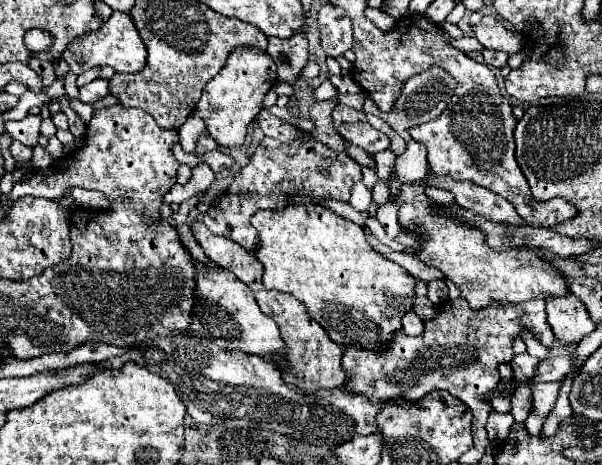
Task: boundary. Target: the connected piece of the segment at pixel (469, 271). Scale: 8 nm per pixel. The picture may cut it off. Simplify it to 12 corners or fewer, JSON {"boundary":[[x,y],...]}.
{"boundary":[[424,182],[404,184],[398,220],[416,254],[472,310],[566,296],[532,250],[484,246],[480,230],[428,218]]}

